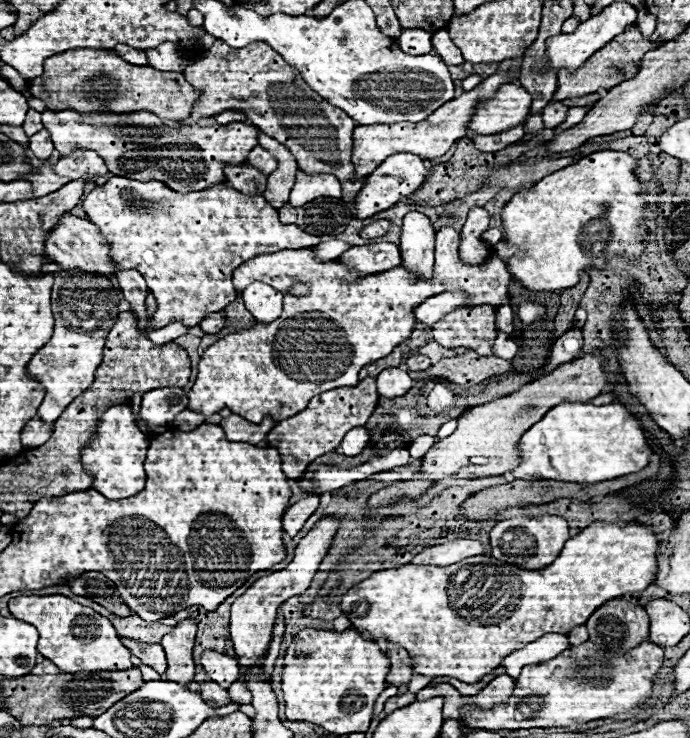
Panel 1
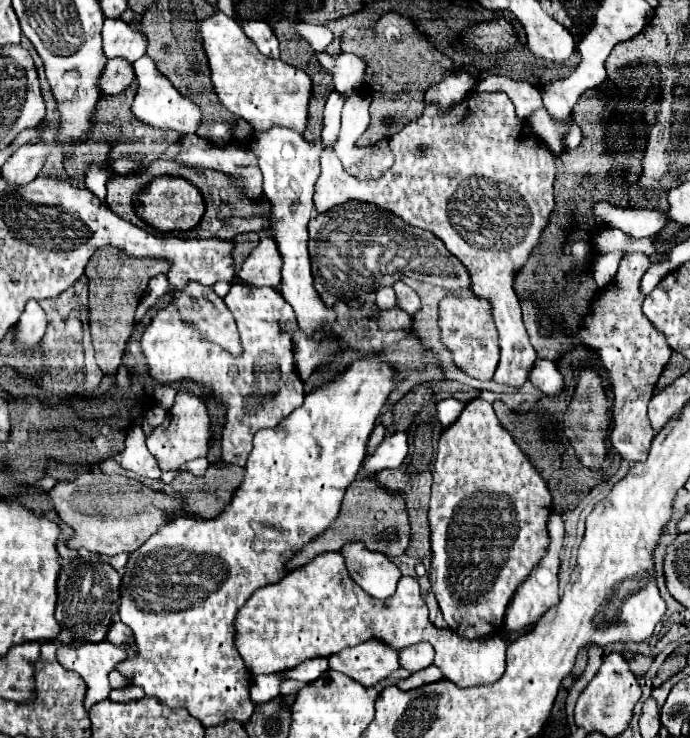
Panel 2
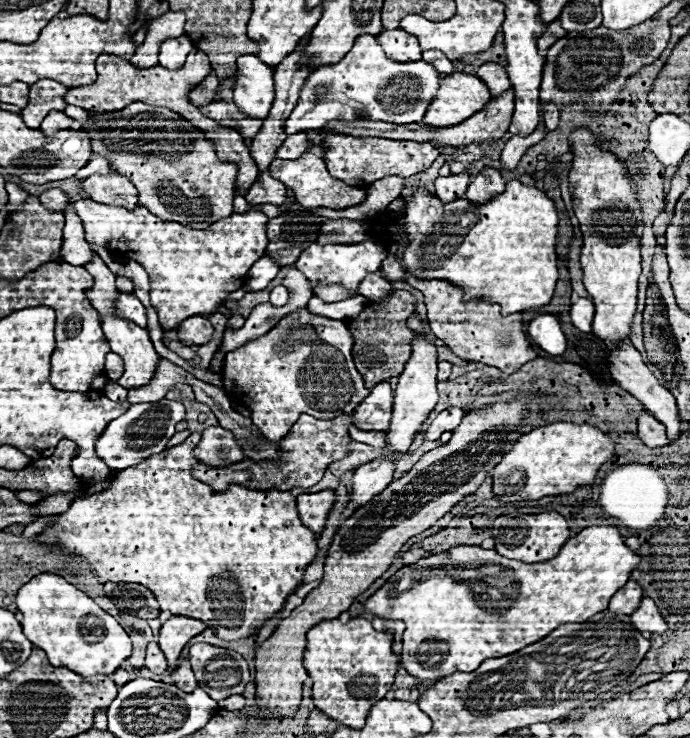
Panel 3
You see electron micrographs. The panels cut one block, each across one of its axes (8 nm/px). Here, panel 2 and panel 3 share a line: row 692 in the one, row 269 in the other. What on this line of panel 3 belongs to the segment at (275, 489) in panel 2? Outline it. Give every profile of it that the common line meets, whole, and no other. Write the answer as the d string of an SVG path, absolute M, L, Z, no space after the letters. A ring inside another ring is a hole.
M90 198L74 202L90 244L108 248L114 256L136 260L150 276L150 302L158 310L164 330L176 330L186 316L214 314L226 296L244 286L248 270L264 256L268 246L266 222L258 210L232 214L210 224L206 230L192 230L178 222L162 222L144 206L132 212L122 206L106 206Z

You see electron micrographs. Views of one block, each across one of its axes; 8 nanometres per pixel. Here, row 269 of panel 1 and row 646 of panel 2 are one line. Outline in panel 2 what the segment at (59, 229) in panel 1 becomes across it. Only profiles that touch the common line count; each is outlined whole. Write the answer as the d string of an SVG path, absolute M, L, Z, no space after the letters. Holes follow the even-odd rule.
M84 642L78 648L66 644L58 648L58 662L84 678L88 684L84 708L90 710L96 702L106 700L112 690L108 682L108 674L114 666L126 658L126 650L110 644L110 642Z

